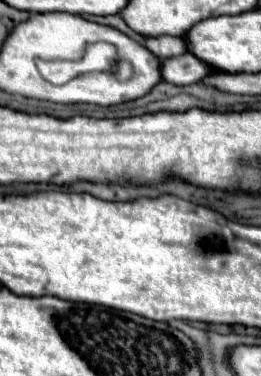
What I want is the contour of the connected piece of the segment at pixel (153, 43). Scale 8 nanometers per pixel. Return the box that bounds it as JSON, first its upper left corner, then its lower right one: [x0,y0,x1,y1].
[142,36,186,58]

